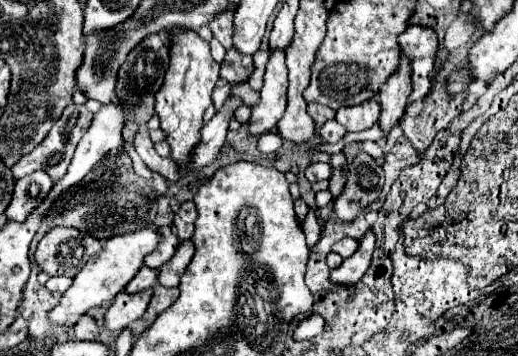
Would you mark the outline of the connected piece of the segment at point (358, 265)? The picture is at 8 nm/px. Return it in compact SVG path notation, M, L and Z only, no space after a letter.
M368 229L366 235L360 239L358 251L352 257L344 259L344 263L330 273L332 283L336 283L336 285L354 285L354 283L358 283L360 277L370 267L372 251L374 251L374 231Z

